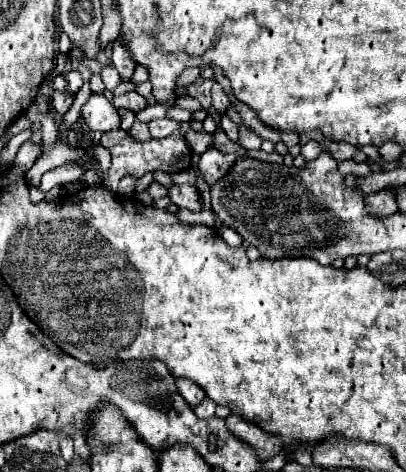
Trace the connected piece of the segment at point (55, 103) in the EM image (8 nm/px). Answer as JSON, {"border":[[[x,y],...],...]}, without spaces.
{"border":[[[54,91],[54,95],[52,95],[52,107],[54,107],[54,111],[58,115],[64,115],[70,109],[72,103],[74,103],[74,97],[68,91]]]}

